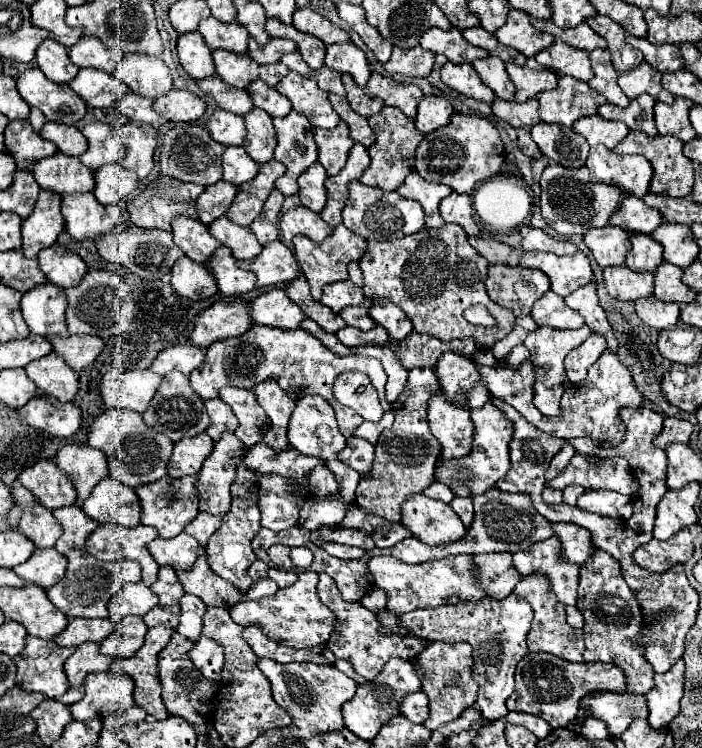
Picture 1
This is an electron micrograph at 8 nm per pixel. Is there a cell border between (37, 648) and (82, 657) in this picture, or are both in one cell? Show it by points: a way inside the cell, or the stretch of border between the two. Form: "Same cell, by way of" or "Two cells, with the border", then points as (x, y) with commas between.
Two cells, with the border (57, 698), (64, 695), (68, 690), (68, 678), (64, 673), (63, 666), (66, 659), (74, 653), (75, 648)

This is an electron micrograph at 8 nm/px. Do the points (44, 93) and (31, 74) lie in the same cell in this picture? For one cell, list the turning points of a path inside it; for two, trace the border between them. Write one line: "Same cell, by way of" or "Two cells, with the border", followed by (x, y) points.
Same cell, by way of (36, 85)

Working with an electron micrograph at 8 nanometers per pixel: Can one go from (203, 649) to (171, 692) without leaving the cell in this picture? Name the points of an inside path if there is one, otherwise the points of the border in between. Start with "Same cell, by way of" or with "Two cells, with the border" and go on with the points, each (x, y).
Two cells, with the border (194, 642), (194, 646), (188, 651), (188, 657), (190, 657), (193, 666), (199, 669), (199, 674), (202, 674), (203, 678), (206, 679)

